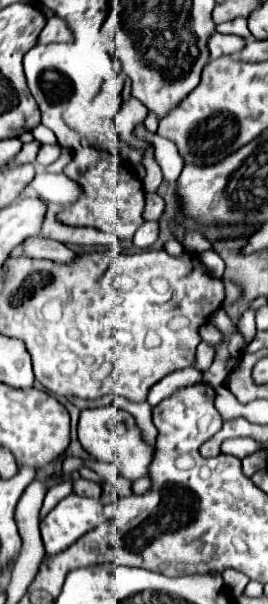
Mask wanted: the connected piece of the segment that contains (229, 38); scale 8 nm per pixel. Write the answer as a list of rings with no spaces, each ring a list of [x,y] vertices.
[[[214,33],[208,41],[210,47],[210,57],[218,59],[224,55],[234,55],[240,53],[240,49],[244,49],[246,39],[238,37],[238,35],[222,35],[222,33]]]

